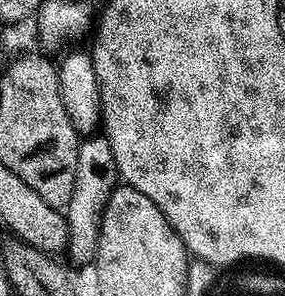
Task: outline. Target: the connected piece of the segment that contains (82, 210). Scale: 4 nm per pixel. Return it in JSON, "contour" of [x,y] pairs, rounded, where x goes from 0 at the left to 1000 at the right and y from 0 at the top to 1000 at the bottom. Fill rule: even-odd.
{"contour":[[[361,456],[302,459],[270,493],[263,645],[249,645],[249,686],[225,709],[228,740],[242,750],[239,845],[256,855],[263,892],[298,895],[309,882],[316,892],[337,872],[354,791],[354,720],[414,622],[411,554],[389,510],[389,483]]]}

